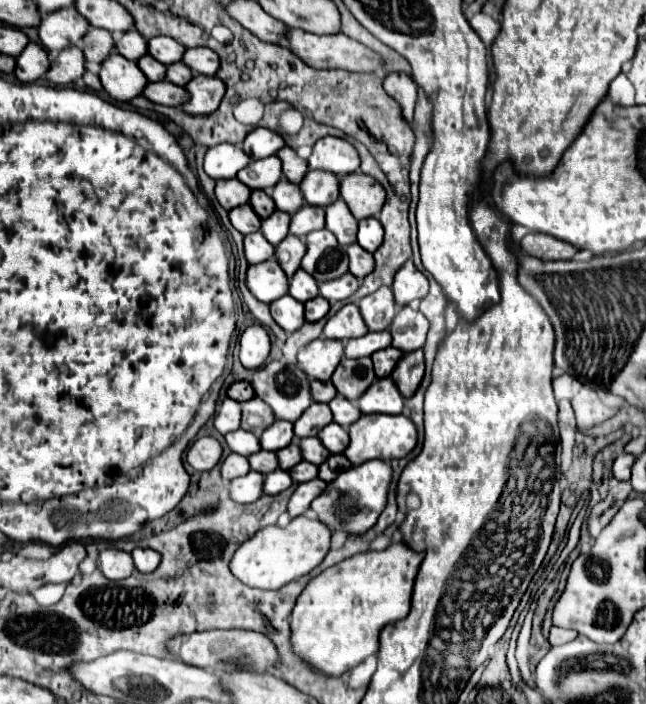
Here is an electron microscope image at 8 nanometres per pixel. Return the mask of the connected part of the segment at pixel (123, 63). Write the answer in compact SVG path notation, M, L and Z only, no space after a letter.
M113 50L107 62L103 62L99 78L109 96L117 102L129 102L141 96L143 88L149 84L137 62L123 58L117 50Z

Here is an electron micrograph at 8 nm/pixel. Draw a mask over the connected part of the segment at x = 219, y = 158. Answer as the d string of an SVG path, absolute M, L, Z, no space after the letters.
M219 144L209 148L205 156L205 172L219 180L219 178L235 178L239 170L243 170L251 162L251 156L243 152L243 148L235 144Z

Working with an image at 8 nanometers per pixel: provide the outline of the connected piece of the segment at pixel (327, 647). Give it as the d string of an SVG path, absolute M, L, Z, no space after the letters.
M395 542L381 552L367 550L323 570L305 586L293 608L293 650L329 676L353 670L377 652L381 628L409 614L413 580L421 560L423 552L411 550L405 542Z

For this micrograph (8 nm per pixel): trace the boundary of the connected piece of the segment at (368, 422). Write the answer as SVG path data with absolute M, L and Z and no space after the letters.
M371 414L371 416L361 416L355 424L349 428L351 442L347 450L343 452L353 464L363 464L367 460L379 458L379 460L395 460L407 456L415 444L417 444L417 428L411 418L399 414L399 416L383 416L383 414Z

